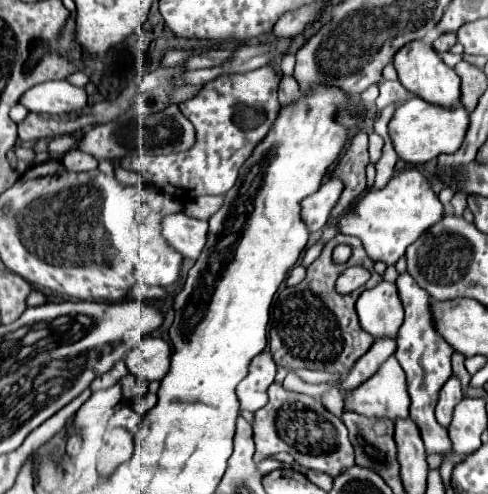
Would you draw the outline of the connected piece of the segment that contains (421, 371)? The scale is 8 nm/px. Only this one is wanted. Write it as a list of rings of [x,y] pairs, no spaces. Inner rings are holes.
[[[402,273],[396,279],[396,285],[398,285],[398,293],[400,293],[406,317],[398,331],[398,349],[394,355],[400,361],[408,379],[408,393],[412,399],[410,417],[416,421],[420,429],[426,453],[449,454],[452,452],[452,445],[448,430],[438,425],[434,417],[434,407],[436,407],[440,387],[446,383],[448,377],[452,377],[450,355],[454,351],[452,347],[448,347],[448,343],[444,343],[444,339],[440,339],[436,331],[436,323],[432,323],[432,297],[428,295],[428,291],[424,291],[418,283],[414,283],[412,275],[408,273]]]

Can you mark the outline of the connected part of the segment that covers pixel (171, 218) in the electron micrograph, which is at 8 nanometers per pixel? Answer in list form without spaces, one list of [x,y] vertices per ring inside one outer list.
[[[184,213],[168,215],[162,219],[162,235],[182,257],[196,259],[208,239],[208,223],[186,217]]]

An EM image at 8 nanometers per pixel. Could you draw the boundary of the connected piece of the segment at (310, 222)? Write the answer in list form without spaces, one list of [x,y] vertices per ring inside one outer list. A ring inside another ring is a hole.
[[[328,179],[320,185],[320,189],[314,195],[302,201],[302,219],[310,233],[316,233],[326,225],[330,211],[336,205],[342,189],[344,185],[340,179]]]

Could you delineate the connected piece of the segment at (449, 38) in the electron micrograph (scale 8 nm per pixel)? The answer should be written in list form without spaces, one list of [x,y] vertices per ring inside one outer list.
[[[444,33],[444,35],[438,35],[438,39],[434,41],[434,49],[436,49],[438,53],[444,53],[444,51],[448,51],[454,43],[456,43],[456,33]]]

